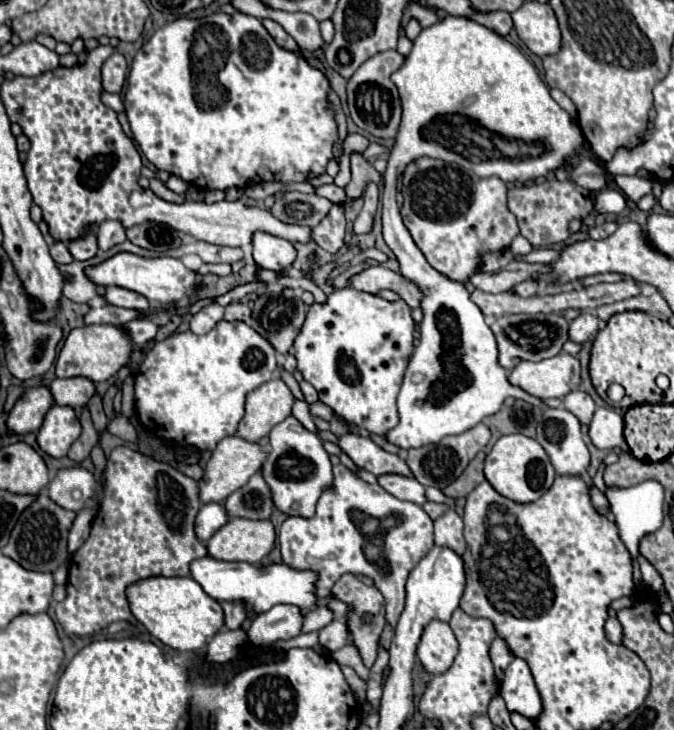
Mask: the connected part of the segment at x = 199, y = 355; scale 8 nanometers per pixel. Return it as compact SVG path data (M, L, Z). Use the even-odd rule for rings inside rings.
M220 321L210 333L206 335L196 335L192 331L186 331L186 333L174 333L170 337L166 337L164 341L160 343L154 343L154 347L146 353L144 361L140 363L136 375L134 375L134 409L136 413L148 413L150 421L156 425L156 429L162 429L164 433L164 441L168 441L168 445L172 447L178 447L178 449L196 449L196 451L214 451L216 445L228 437L228 435L234 435L236 429L238 429L238 423L242 421L244 417L244 401L246 401L246 395L254 389L258 389L262 383L270 381L276 373L276 351L272 349L272 345L268 345L268 341L264 341L264 337L260 337L252 327L248 327L246 323L242 321Z

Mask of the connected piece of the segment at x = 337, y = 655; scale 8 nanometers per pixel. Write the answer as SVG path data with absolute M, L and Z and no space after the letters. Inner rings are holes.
M348 641L342 649L338 649L338 651L334 651L332 655L330 655L338 665L350 665L356 673L358 673L358 677L360 679L368 679L368 669L364 667L364 663L362 663L362 657L360 657L360 653L358 653L358 649L354 647L354 643L352 641Z

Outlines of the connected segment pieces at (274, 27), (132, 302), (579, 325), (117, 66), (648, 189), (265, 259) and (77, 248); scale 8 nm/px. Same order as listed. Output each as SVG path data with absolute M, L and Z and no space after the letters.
M264 19L262 23L264 23L264 27L268 29L268 33L274 37L274 41L276 41L280 47L284 47L284 49L288 49L288 51L300 51L300 47L296 45L296 41L294 41L276 21Z
M106 287L104 299L108 303L116 305L116 307L126 307L126 309L136 309L136 311L142 311L142 309L150 307L150 303L148 303L148 299L144 295L122 289L122 287Z
M582 313L580 317L576 317L572 321L572 329L568 331L570 335L570 341L576 341L576 343L586 343L590 337L594 337L598 331L600 331L600 319L592 313Z
M114 53L102 65L102 87L108 93L120 93L126 79L126 59L120 53Z
M618 175L616 177L616 185L624 191L624 195L638 203L644 195L652 193L652 181L650 179L642 179L642 177L626 177L626 175Z
M254 233L252 245L256 265L264 269L282 271L290 267L292 261L296 259L296 249L292 247L292 243L280 237L272 237L270 233Z
M86 233L82 239L76 239L76 241L70 241L68 243L68 249L72 253L72 257L76 261L88 261L96 255L98 251L98 245L96 245L96 235L94 233Z

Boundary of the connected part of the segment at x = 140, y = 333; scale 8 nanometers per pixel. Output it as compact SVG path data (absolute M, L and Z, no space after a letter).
M134 319L126 325L126 331L130 333L130 339L134 345L146 345L146 343L154 341L154 337L158 333L158 325L150 319Z

